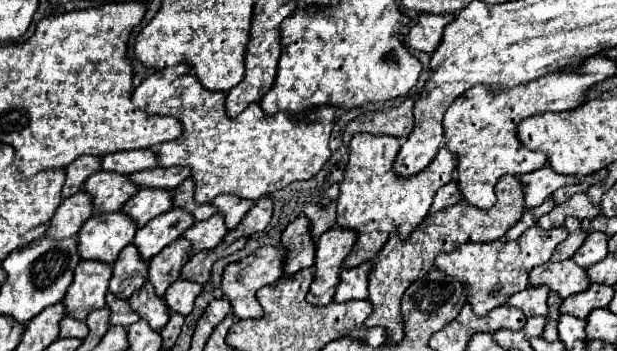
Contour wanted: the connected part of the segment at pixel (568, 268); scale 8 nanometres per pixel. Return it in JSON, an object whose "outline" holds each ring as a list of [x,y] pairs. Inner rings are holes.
{"outline":[[[572,259],[562,263],[546,263],[530,271],[530,285],[548,285],[562,299],[582,293],[588,289],[590,281],[586,269],[576,265]]]}

